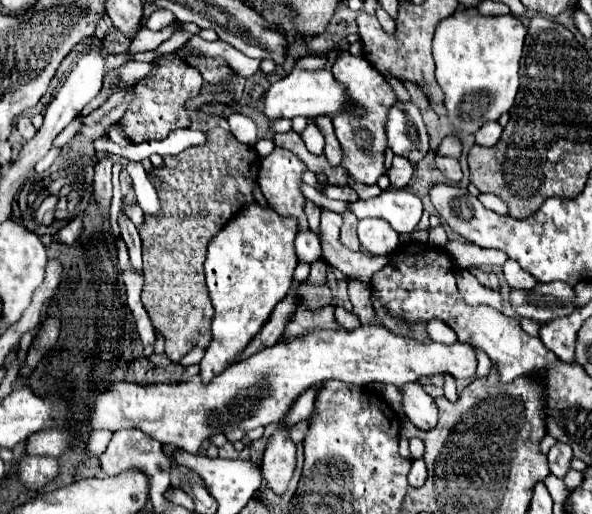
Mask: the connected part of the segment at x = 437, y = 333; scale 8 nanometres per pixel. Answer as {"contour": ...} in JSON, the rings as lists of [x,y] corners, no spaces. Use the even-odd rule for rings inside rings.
{"contour":[[[431,320],[431,322],[427,322],[425,330],[427,330],[427,334],[429,334],[429,338],[431,338],[433,342],[443,342],[443,344],[457,342],[457,338],[455,338],[455,332],[453,332],[453,330],[451,330],[451,328],[449,328],[445,322]]]}

